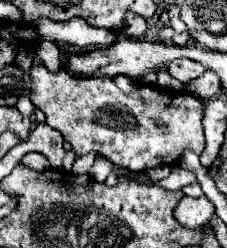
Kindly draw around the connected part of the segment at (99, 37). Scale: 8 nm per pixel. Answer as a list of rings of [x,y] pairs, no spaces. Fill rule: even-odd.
[[[40,17],[38,35],[46,41],[60,41],[60,43],[70,43],[80,47],[87,45],[108,47],[118,39],[116,33],[92,27],[78,17],[72,17],[70,21],[52,21],[52,19]]]

